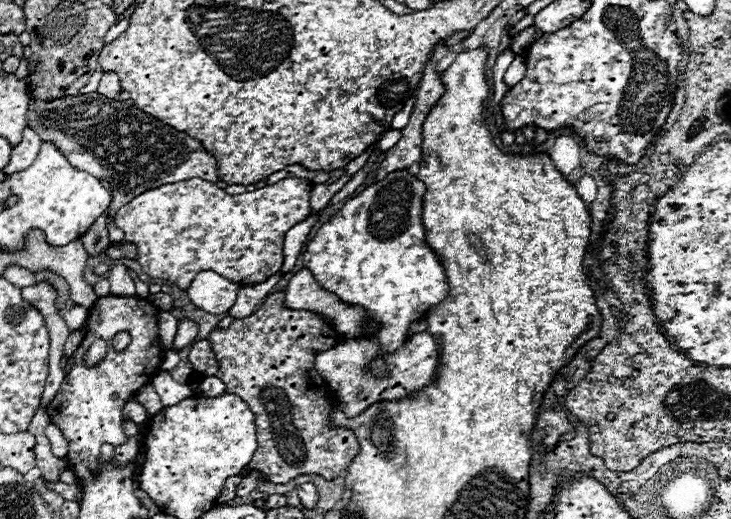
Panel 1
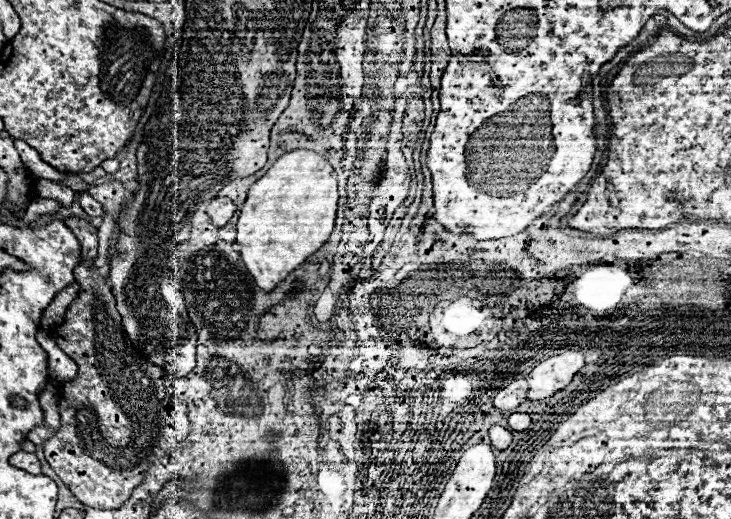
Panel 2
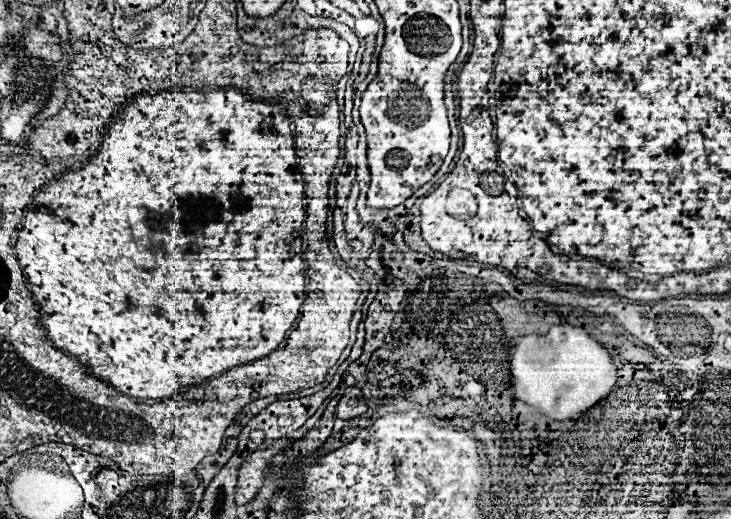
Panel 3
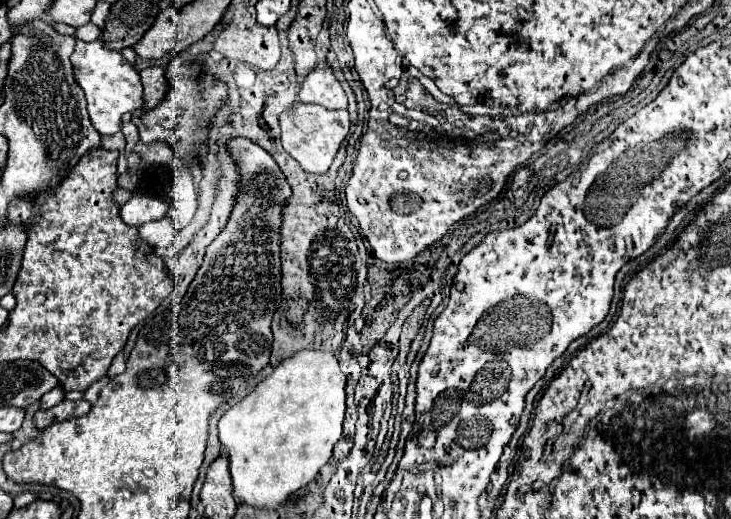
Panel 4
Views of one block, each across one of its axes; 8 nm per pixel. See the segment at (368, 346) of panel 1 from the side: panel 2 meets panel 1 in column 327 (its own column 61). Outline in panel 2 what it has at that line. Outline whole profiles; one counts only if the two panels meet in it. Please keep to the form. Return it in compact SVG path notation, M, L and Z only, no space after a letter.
M38 330L38 342L40 346L46 350L48 354L48 370L50 370L50 376L56 378L58 382L66 382L66 380L72 380L76 376L76 362L70 360L70 356L66 356L52 340L52 336L44 330Z

